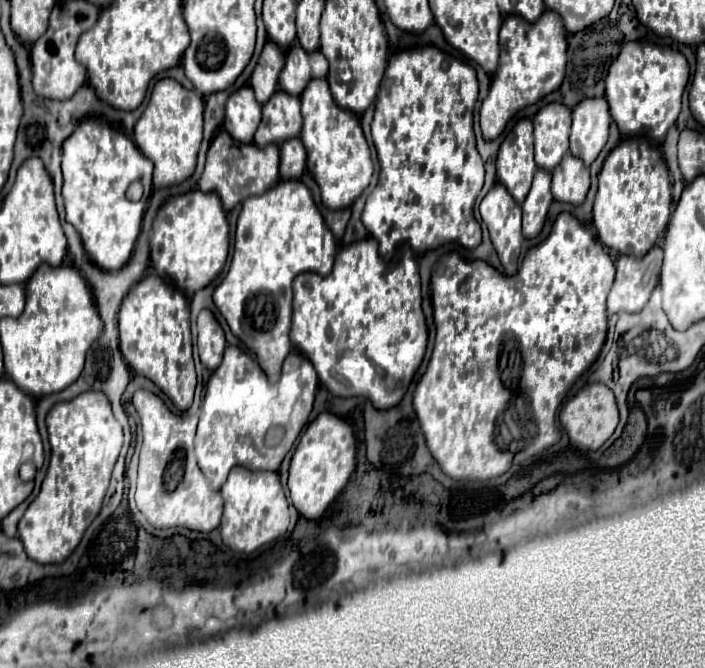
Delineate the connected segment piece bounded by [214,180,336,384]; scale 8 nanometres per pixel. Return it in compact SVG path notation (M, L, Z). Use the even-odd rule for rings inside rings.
M282 180L274 188L258 196L248 196L242 204L242 212L236 224L236 242L234 258L226 278L214 292L214 304L228 322L232 334L250 348L270 384L280 378L282 362L292 350L290 344L290 326L292 326L292 280L302 272L316 272L328 276L336 256L336 240L328 226L324 224L310 190L300 180Z

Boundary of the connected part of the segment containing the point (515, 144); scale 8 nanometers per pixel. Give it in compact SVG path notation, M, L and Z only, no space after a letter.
M520 120L512 128L512 132L508 132L500 146L496 168L498 182L506 186L506 190L514 196L514 200L518 200L518 204L522 204L530 190L532 176L536 172L530 120Z

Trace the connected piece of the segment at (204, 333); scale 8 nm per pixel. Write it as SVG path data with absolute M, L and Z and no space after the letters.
M202 310L198 316L198 354L200 362L208 370L216 370L222 362L226 338L222 326L216 322L210 310Z

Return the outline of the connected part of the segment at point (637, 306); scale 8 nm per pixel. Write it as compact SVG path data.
M654 246L646 256L620 256L616 262L616 280L608 294L608 312L640 312L654 286L658 284L662 250Z

